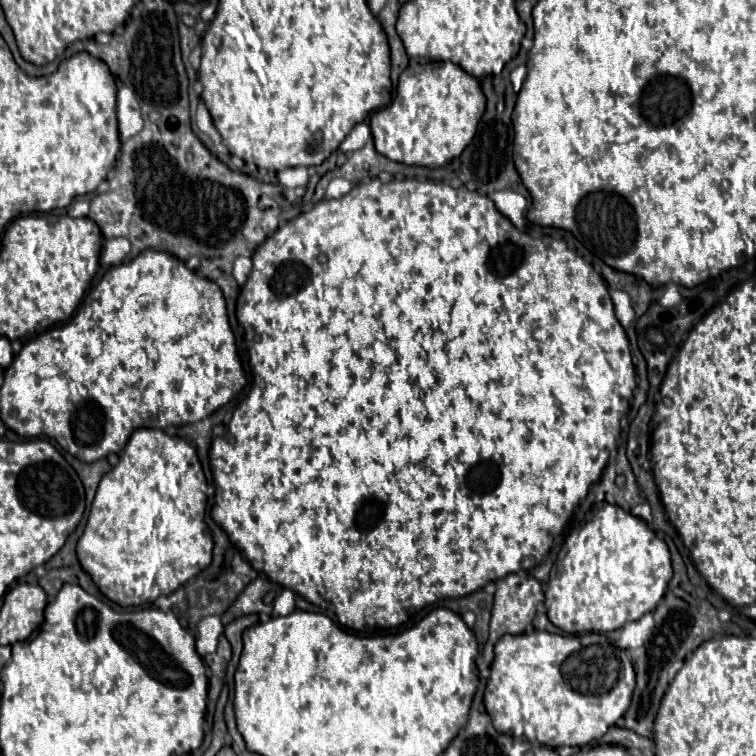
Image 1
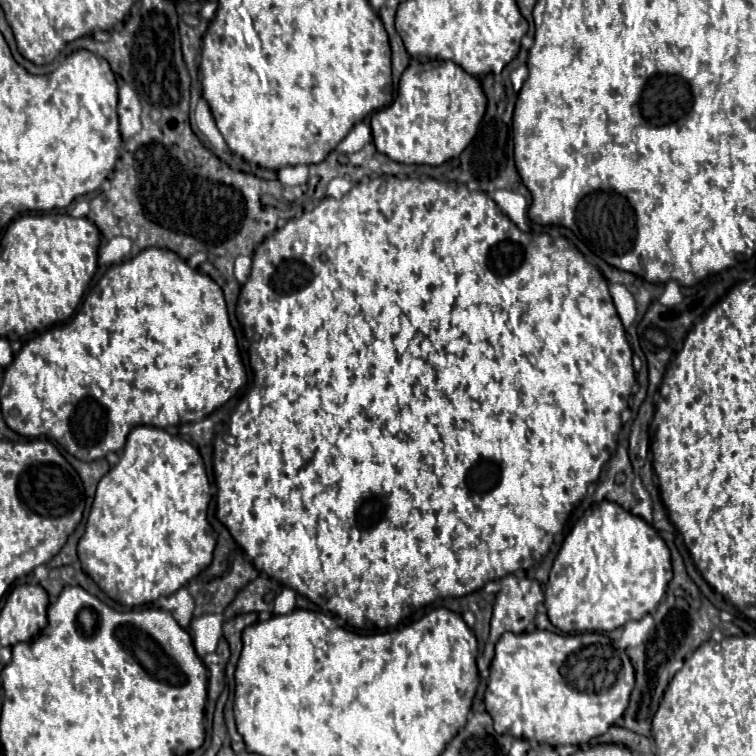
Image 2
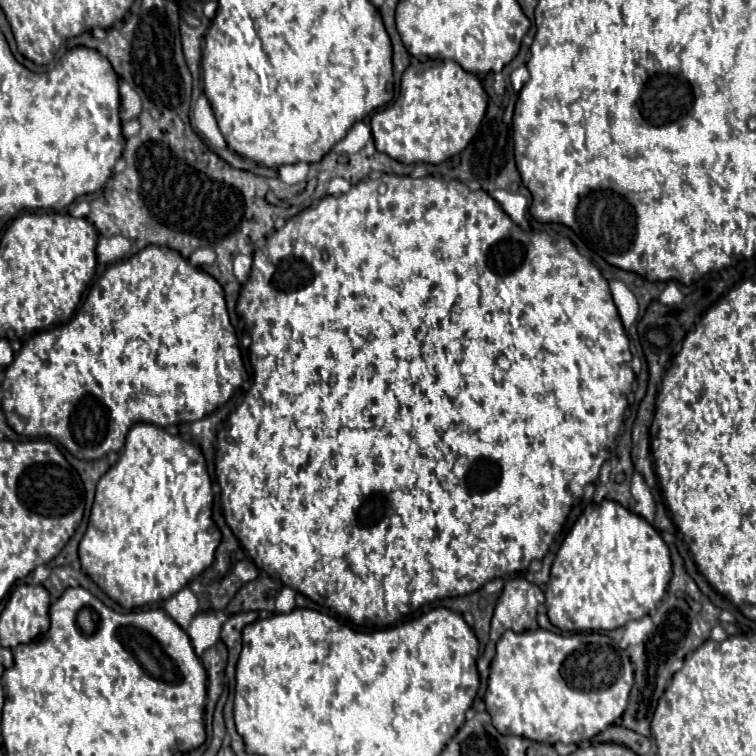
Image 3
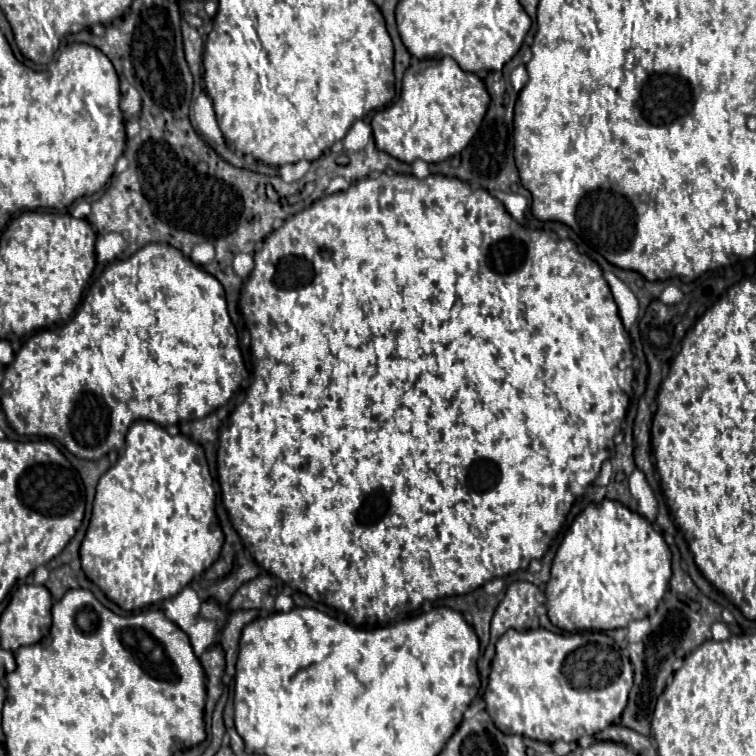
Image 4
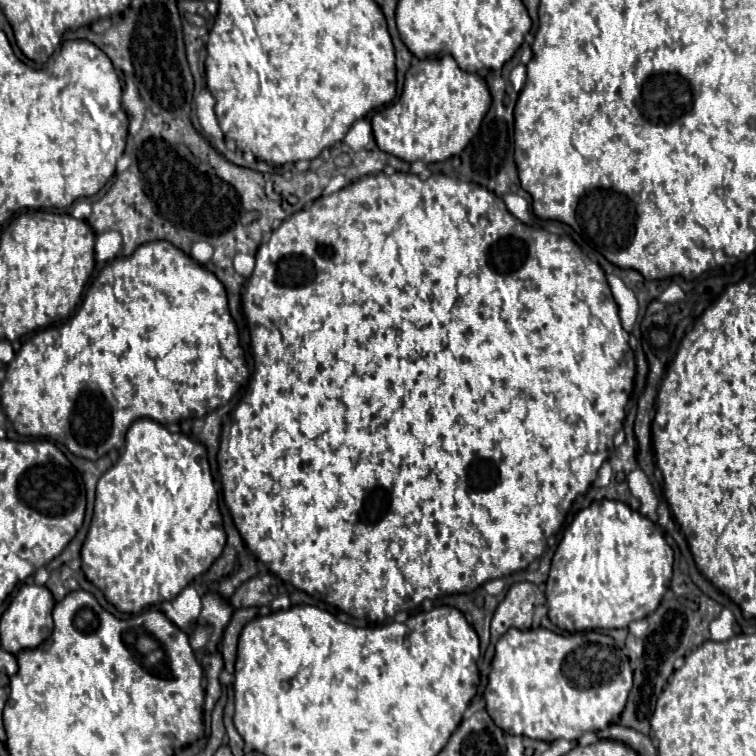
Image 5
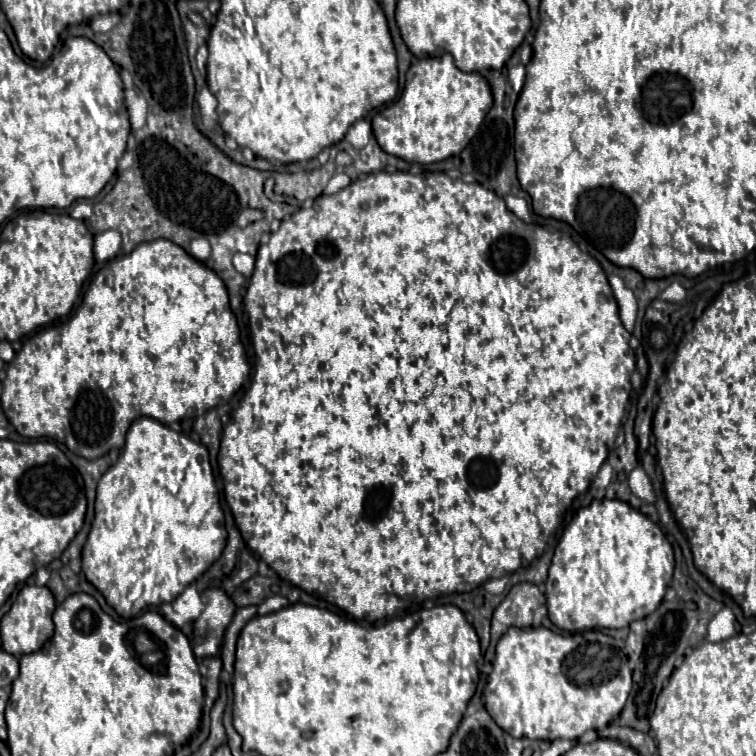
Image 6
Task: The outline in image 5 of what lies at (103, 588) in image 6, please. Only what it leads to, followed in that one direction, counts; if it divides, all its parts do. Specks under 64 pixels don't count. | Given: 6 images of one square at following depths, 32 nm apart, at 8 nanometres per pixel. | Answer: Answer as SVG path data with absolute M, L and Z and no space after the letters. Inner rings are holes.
M150 418L136 420L126 433L124 451L120 455L120 458L118 458L118 462L108 472L104 472L102 478L98 480L96 504L94 504L94 518L92 518L88 536L86 536L84 546L82 546L82 572L86 574L86 578L96 588L100 588L104 592L106 600L110 604L114 604L120 612L138 614L138 612L142 612L148 606L162 604L162 602L168 602L168 600L176 598L198 574L206 572L212 566L212 562L222 554L224 544L226 544L226 532L222 528L222 514L220 514L220 508L218 508L218 492L214 488L214 480L212 480L212 472L210 472L206 448L200 442L196 442L196 440L184 436L184 434L174 434L174 432L166 430L156 420L150 420Z

